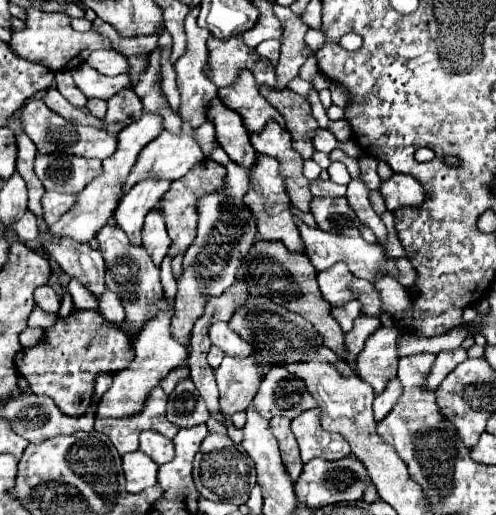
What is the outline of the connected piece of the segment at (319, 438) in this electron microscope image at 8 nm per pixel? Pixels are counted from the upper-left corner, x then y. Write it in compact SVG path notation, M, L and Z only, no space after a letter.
M317 408L301 412L297 418L293 418L291 430L301 448L303 462L309 462L313 458L341 460L345 456L351 456L349 444L331 444L333 438L327 436L327 432L321 428Z

